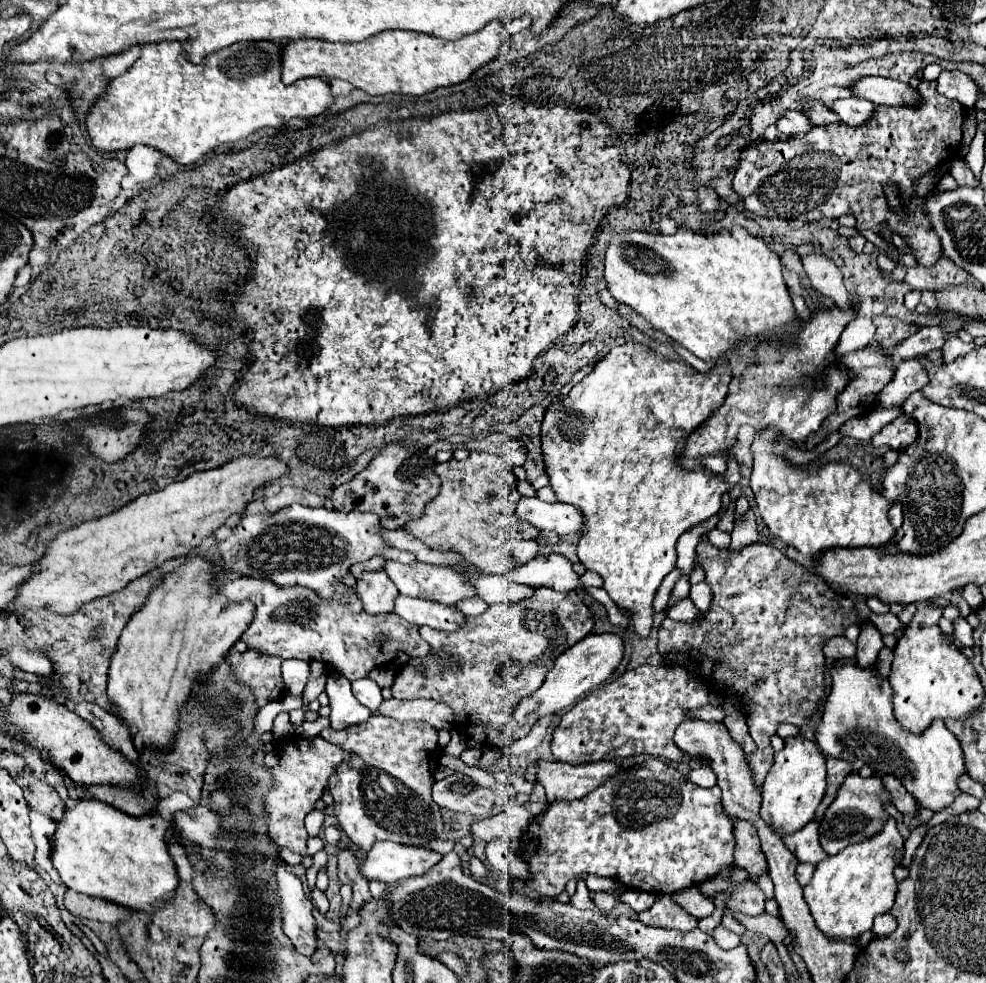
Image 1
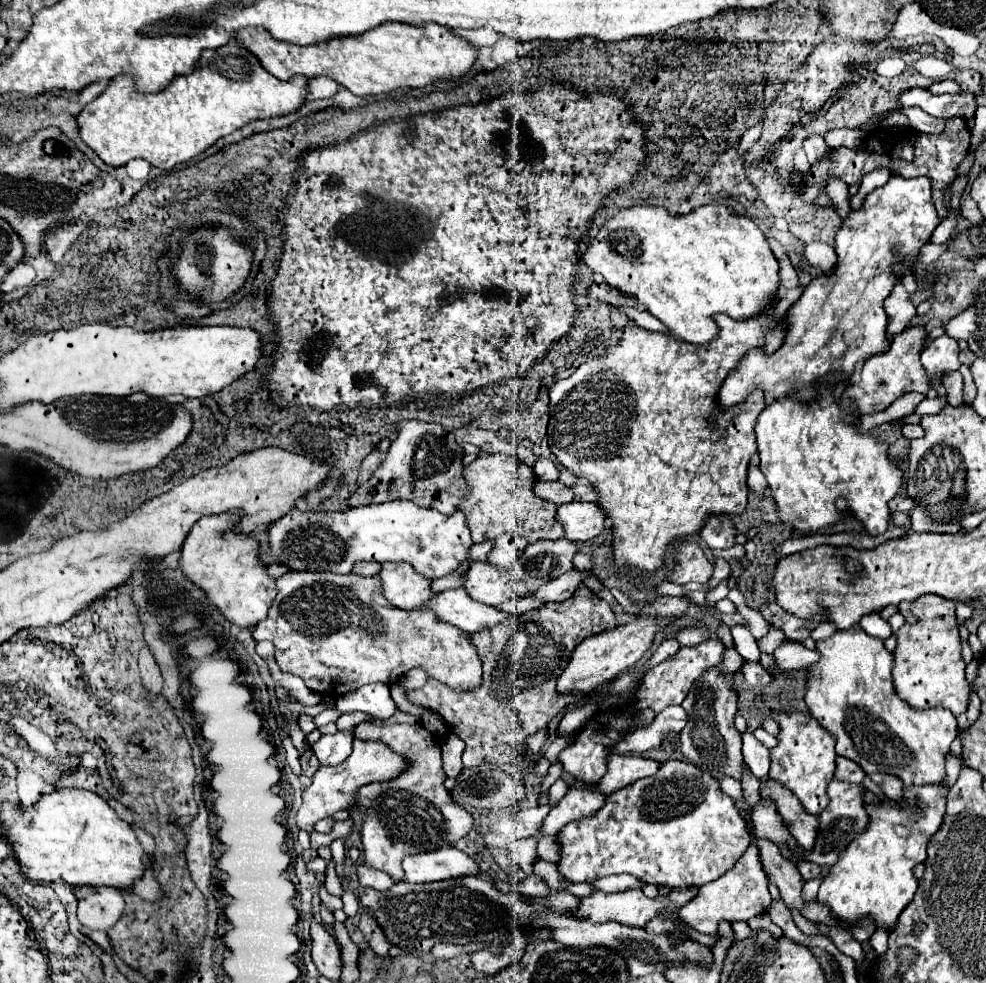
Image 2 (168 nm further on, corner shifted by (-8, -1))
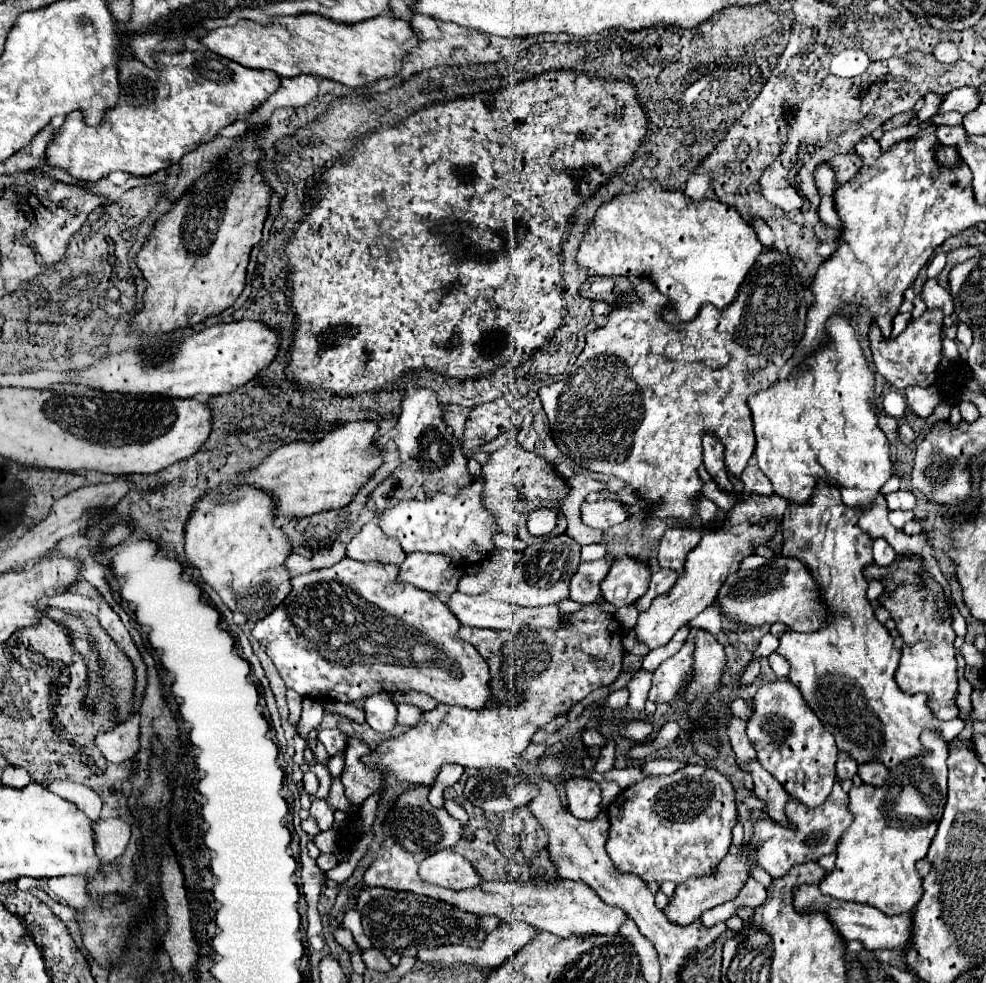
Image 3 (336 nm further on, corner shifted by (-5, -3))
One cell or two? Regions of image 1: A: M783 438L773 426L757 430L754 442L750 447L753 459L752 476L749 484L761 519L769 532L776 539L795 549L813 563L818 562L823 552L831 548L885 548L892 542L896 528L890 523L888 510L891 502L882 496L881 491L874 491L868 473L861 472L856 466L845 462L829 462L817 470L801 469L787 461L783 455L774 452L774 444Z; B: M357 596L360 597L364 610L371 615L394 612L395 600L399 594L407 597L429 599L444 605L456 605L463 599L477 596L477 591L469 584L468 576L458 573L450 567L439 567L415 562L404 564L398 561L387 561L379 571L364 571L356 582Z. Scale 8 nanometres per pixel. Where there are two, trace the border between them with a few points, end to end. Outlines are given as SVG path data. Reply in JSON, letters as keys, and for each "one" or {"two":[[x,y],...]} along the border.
{"A":"one","B":{"two":[[383,567],[384,572],[399,593]]}}

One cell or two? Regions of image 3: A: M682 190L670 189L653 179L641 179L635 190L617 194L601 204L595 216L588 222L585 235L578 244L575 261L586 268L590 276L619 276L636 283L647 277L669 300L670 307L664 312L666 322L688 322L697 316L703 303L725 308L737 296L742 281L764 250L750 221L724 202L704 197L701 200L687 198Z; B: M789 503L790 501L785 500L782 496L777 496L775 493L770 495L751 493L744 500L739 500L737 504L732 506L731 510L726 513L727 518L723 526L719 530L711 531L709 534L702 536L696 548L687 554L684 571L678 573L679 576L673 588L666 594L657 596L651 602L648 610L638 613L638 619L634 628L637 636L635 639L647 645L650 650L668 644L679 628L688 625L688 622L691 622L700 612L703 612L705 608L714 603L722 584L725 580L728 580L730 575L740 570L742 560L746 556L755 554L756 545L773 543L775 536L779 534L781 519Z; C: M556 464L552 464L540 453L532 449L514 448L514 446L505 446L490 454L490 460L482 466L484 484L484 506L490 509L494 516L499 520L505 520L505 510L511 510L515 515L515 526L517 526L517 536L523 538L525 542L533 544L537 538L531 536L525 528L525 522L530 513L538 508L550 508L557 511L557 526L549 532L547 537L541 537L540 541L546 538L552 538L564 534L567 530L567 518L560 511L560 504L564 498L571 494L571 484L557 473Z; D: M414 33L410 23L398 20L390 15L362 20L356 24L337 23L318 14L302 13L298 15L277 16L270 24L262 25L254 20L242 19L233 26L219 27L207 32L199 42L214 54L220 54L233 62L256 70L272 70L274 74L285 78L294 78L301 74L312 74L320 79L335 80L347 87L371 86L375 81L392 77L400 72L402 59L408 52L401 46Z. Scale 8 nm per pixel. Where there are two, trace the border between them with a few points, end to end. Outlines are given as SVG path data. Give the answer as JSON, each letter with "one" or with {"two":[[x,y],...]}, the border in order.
{"A":"one","B":"one","C":"one","D":"one"}

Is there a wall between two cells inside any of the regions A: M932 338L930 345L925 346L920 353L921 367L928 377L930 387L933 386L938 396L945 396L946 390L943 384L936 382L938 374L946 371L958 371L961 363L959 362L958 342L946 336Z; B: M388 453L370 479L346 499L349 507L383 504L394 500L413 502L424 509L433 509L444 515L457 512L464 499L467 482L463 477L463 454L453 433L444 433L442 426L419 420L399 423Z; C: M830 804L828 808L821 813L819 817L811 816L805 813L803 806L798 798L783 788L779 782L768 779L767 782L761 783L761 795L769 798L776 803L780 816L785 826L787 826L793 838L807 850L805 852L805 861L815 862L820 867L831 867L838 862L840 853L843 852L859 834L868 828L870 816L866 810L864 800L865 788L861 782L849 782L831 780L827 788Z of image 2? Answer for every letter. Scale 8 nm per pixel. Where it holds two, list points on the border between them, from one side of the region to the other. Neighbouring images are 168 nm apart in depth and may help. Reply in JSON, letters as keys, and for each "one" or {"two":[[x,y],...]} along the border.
{"A":"one","B":"one","C":{"two":[[819,817],[813,847],[807,851]]}}

